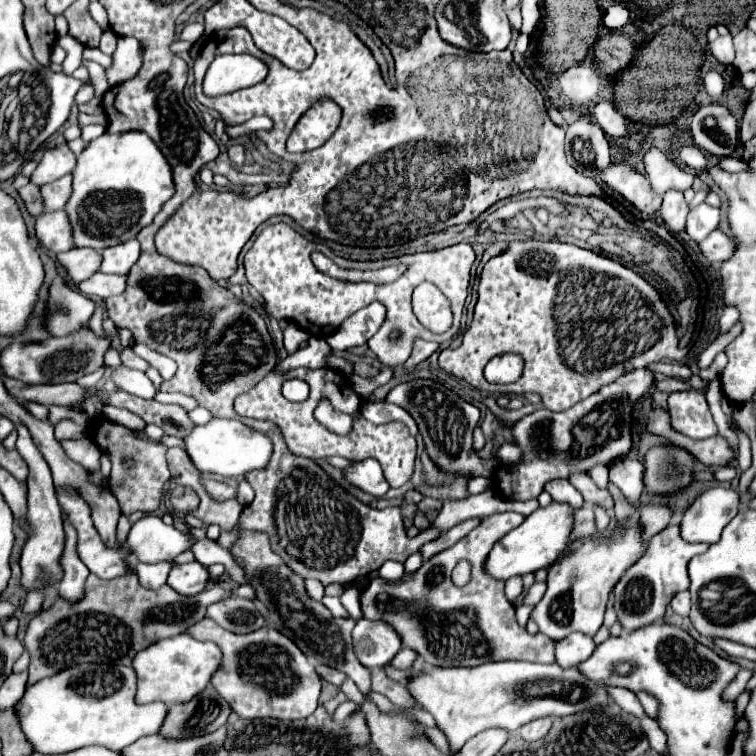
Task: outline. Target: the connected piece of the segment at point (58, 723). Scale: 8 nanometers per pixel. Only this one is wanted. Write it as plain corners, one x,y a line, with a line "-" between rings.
77,664
27,688
15,710
37,752
63,754
85,746
123,750
143,736
157,734
169,710
163,702
137,704
135,692
137,674
131,666

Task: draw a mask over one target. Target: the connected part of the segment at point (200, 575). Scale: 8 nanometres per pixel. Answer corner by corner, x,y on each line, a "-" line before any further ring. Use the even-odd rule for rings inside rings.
187,562
187,564
173,566
169,572
169,580
167,580
167,584
183,596
193,596
193,594
203,592
207,582
209,582
209,572
199,562

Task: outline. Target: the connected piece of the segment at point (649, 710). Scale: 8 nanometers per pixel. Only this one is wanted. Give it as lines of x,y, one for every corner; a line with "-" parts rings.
637,692
637,698
639,698
639,702
641,702
645,714
647,714
649,718
657,720
657,716
659,716
659,704
657,704
657,698
651,696
651,694
647,694
647,692

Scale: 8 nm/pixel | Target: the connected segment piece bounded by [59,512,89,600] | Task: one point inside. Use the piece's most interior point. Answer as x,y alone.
74,571

